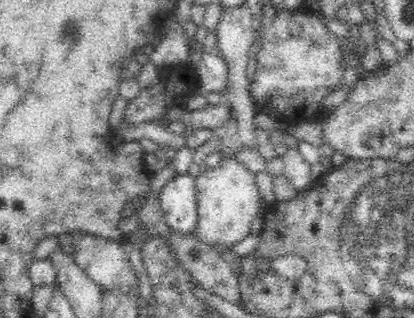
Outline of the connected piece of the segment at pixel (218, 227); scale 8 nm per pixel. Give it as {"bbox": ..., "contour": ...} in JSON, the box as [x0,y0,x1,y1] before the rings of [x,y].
{"bbox":[191,154,261,250],"contour":[[[231,154],[223,158],[223,164],[217,168],[203,166],[203,172],[195,178],[197,192],[197,216],[199,228],[191,234],[199,244],[205,244],[209,250],[233,248],[243,242],[253,228],[253,220],[261,208],[261,192],[255,184],[255,174],[249,172],[243,164],[233,160]]]}

